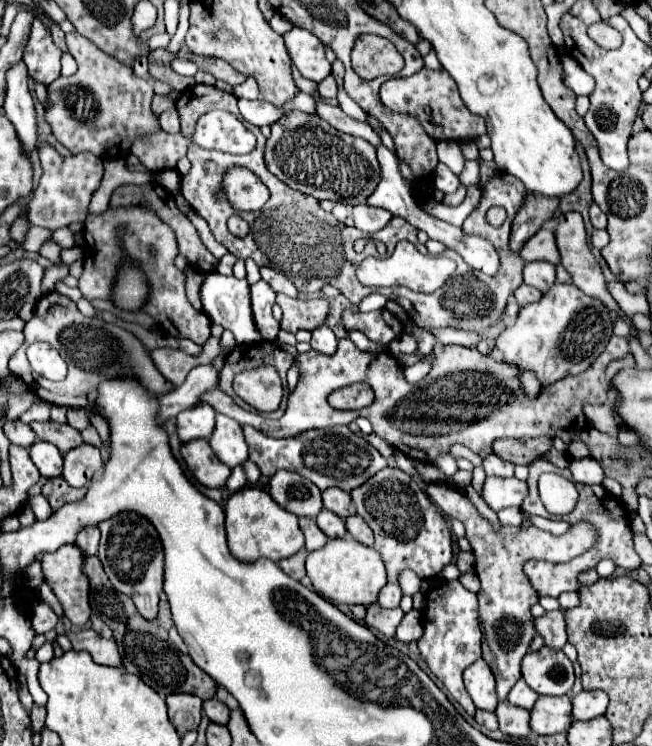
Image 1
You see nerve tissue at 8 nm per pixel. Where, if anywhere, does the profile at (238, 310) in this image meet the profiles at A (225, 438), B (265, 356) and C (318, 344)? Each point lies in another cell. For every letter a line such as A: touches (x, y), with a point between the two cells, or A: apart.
A: apart
B: touches (249, 342)
C: apart

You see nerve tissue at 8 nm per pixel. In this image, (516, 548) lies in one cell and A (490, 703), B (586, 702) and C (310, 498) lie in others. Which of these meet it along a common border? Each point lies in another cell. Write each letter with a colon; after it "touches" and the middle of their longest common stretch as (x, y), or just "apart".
A: touches (494, 678)
B: apart
C: apart

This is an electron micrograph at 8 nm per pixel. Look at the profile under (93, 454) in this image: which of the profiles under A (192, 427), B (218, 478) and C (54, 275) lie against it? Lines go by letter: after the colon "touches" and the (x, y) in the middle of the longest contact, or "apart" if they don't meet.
A: apart
B: apart
C: apart

